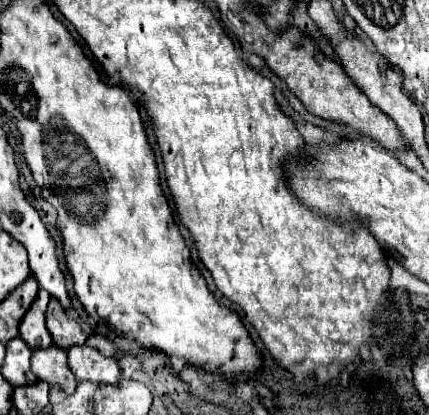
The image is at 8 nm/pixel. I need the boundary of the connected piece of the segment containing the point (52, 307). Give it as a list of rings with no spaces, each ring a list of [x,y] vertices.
[[[50,299],[48,311],[46,311],[46,325],[54,339],[54,343],[62,349],[70,349],[74,345],[84,345],[88,339],[88,333],[80,327],[76,319],[72,319],[64,307],[58,303],[58,299]]]

